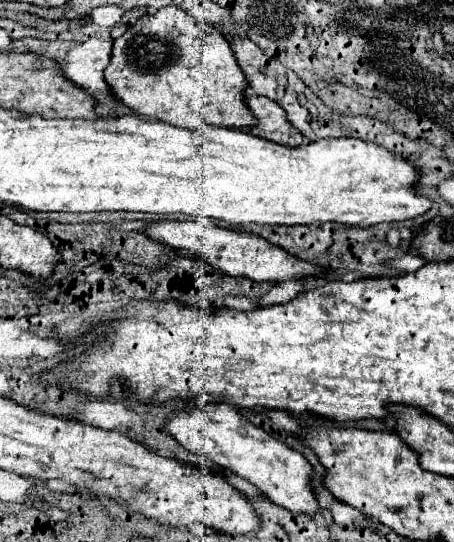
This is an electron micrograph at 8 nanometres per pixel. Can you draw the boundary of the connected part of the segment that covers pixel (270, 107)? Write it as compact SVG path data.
M250 96L246 100L246 104L250 106L252 114L258 118L256 128L246 128L248 132L252 132L258 138L276 142L276 144L284 144L284 146L300 146L304 136L300 134L298 128L294 128L288 118L286 112L270 98L264 96Z

